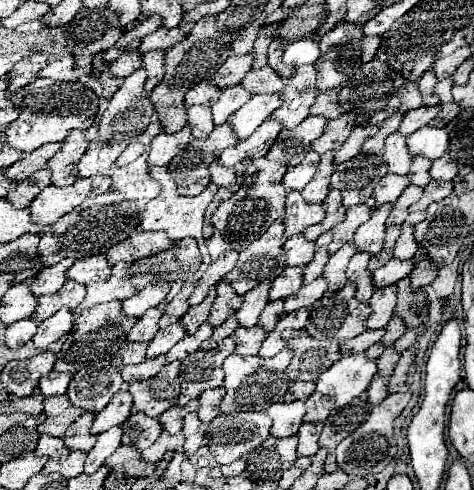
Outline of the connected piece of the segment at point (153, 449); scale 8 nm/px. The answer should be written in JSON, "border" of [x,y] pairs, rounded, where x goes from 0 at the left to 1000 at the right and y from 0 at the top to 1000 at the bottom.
{"border":[[[342,882],[338,894],[333,894],[316,914],[300,918],[300,935],[304,935],[308,943],[321,943],[321,947],[325,947],[325,943],[342,939],[342,931],[346,931],[354,918],[380,918],[384,906],[388,906],[384,882],[380,882],[380,886],[367,886],[367,890]]]}

